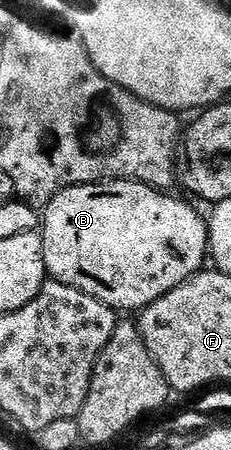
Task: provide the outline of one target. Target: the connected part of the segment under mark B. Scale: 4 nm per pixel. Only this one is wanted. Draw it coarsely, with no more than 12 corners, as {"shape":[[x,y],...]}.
{"shape":[[132,179],[44,206],[48,276],[140,311],[210,256],[208,220]]}

